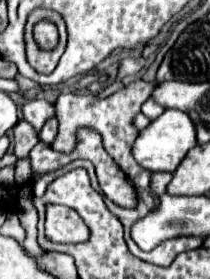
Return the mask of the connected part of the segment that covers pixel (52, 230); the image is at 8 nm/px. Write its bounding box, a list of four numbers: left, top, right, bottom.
[46,206,88,242]

